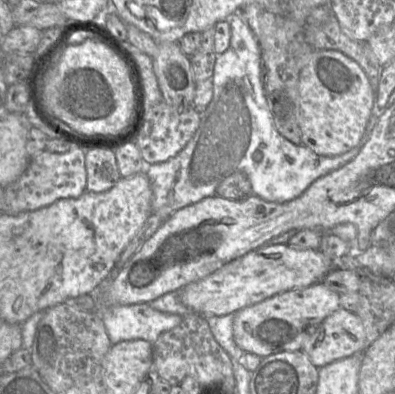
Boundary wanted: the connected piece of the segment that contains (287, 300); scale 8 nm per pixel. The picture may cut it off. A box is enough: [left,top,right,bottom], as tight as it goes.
[234,282,340,358]

